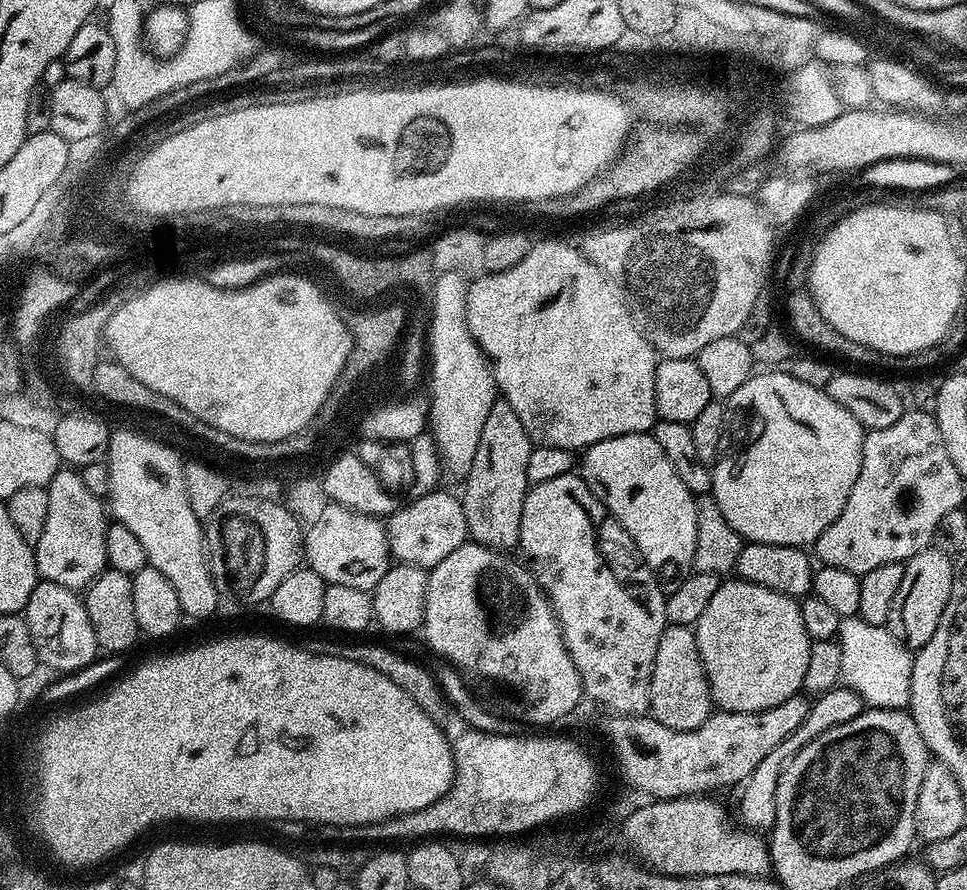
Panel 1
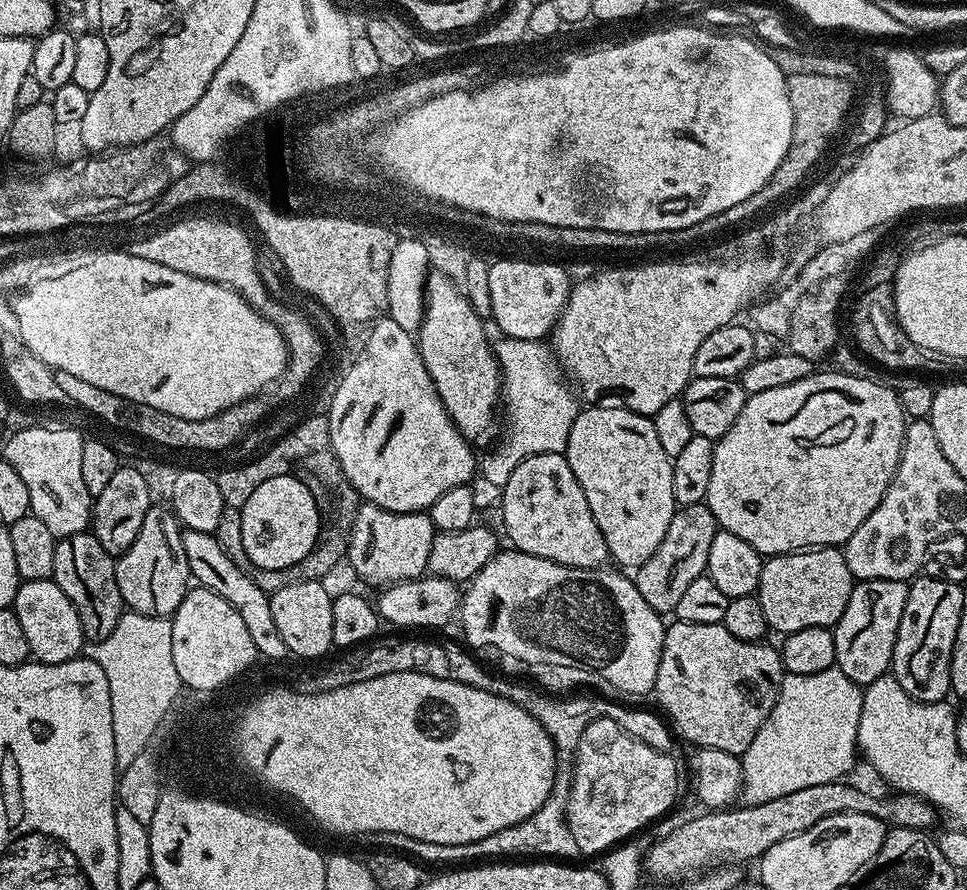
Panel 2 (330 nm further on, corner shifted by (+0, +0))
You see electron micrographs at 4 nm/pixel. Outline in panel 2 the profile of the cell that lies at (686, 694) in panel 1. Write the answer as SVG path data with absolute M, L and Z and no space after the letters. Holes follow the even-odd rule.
M676 620L669 623L664 630L662 658L658 662L658 678L654 697L660 703L663 715L674 720L678 731L696 748L713 748L726 750L741 757L754 742L754 734L766 722L770 710L780 693L780 684L785 678L784 663L780 657L779 647L771 648L768 642L734 638L723 624L691 624Z

